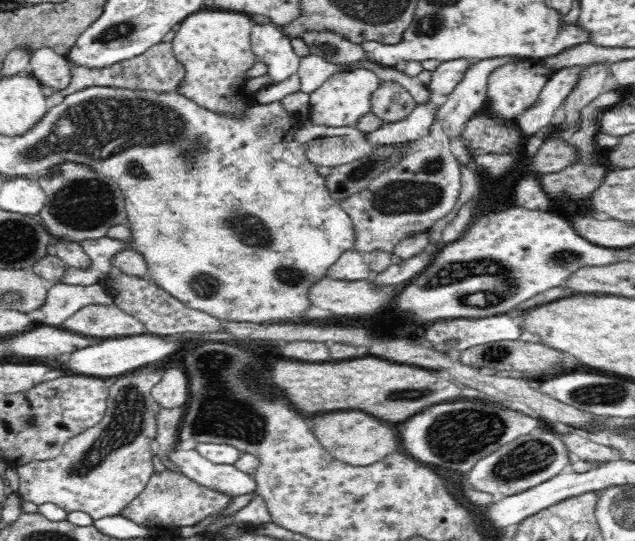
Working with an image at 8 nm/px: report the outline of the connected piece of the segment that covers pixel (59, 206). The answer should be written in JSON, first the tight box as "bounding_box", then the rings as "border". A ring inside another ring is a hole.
{"bounding_box":[37,161,127,243],"border":[[[63,161],[37,177],[46,191],[47,199],[39,217],[56,238],[66,238],[81,243],[107,236],[107,231],[127,220],[126,197],[115,179],[93,171],[85,164]]]}

